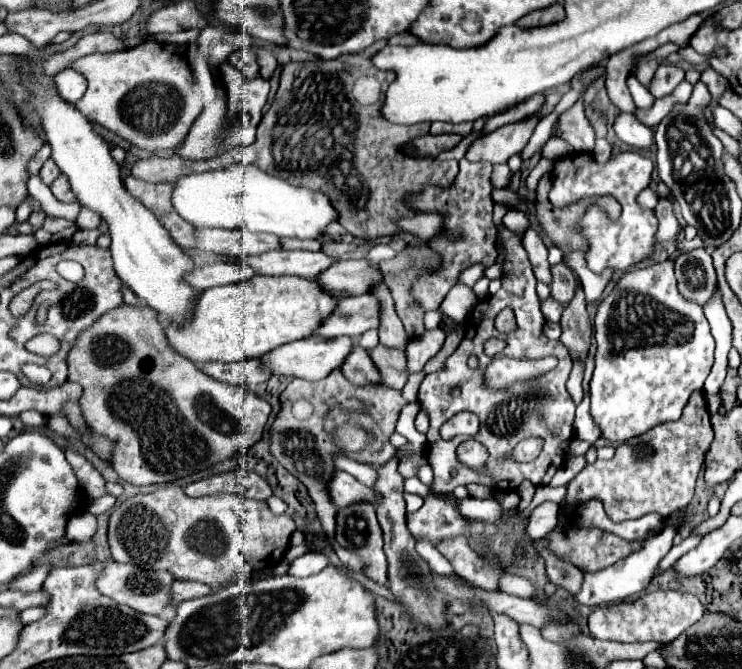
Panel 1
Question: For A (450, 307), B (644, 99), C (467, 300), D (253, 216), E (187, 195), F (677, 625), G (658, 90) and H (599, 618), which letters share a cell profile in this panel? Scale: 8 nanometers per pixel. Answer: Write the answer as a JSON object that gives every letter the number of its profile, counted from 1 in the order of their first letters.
{"A":1,"B":2,"C":1,"D":3,"E":3,"F":4,"G":5,"H":4}

